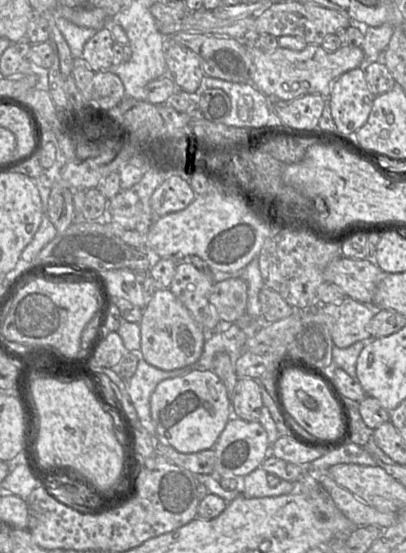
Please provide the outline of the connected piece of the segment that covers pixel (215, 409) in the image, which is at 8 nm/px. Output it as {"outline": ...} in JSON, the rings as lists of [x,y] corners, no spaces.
{"outline":[[[195,370],[160,382],[151,396],[150,411],[157,439],[181,453],[214,449],[232,417],[232,405],[226,387],[211,370]]]}

